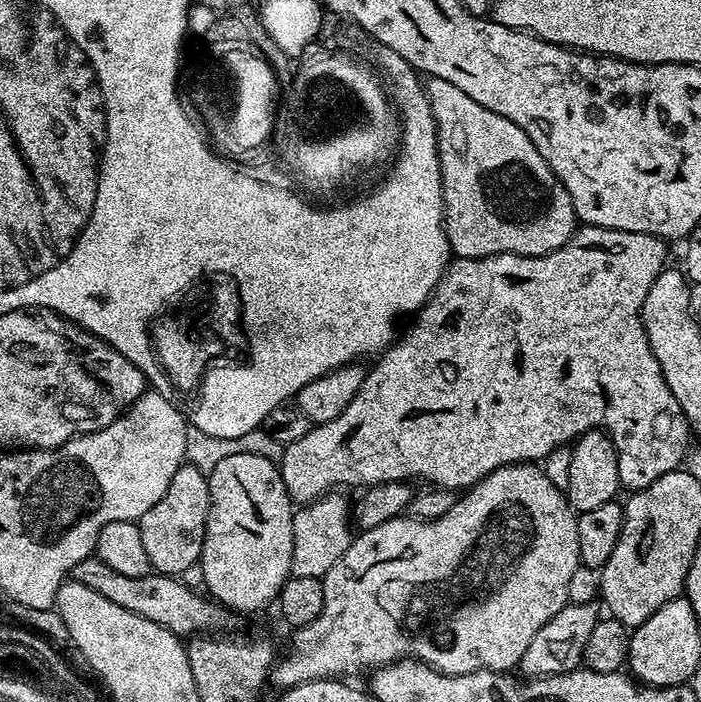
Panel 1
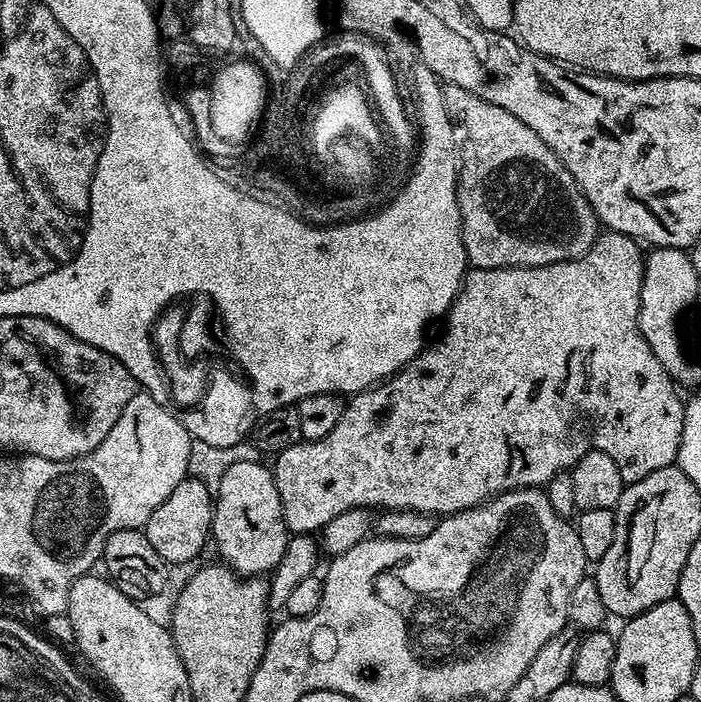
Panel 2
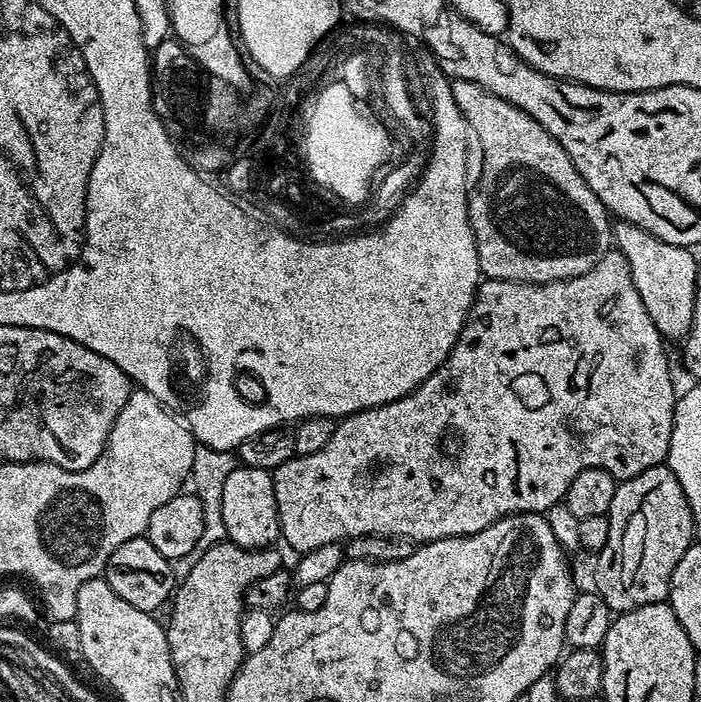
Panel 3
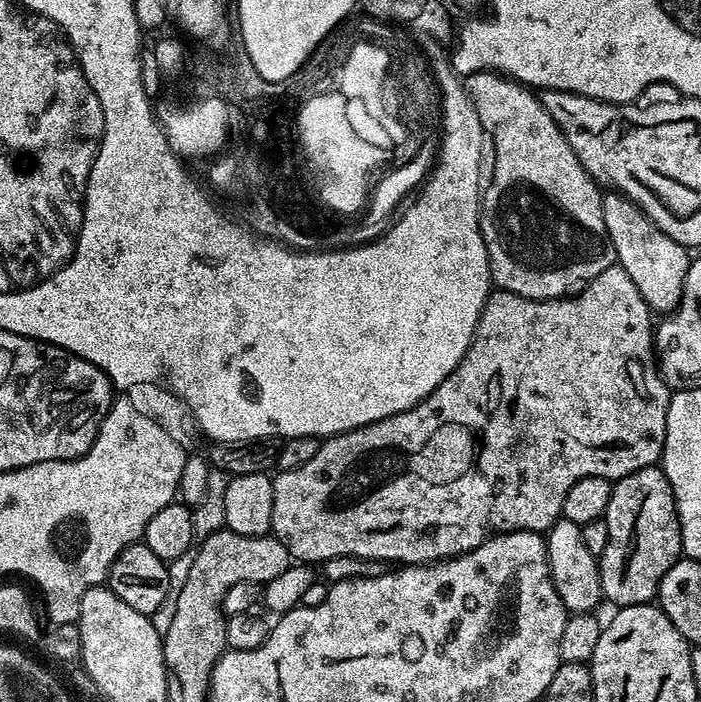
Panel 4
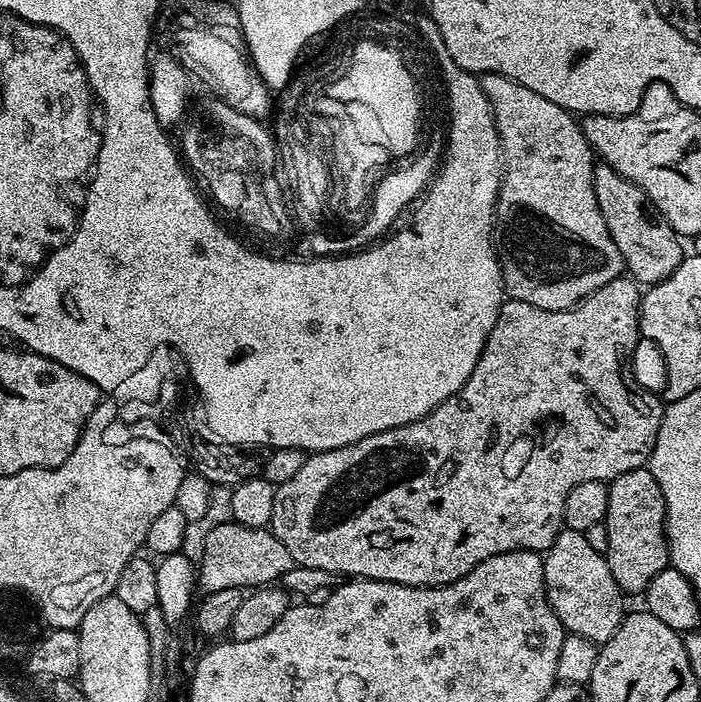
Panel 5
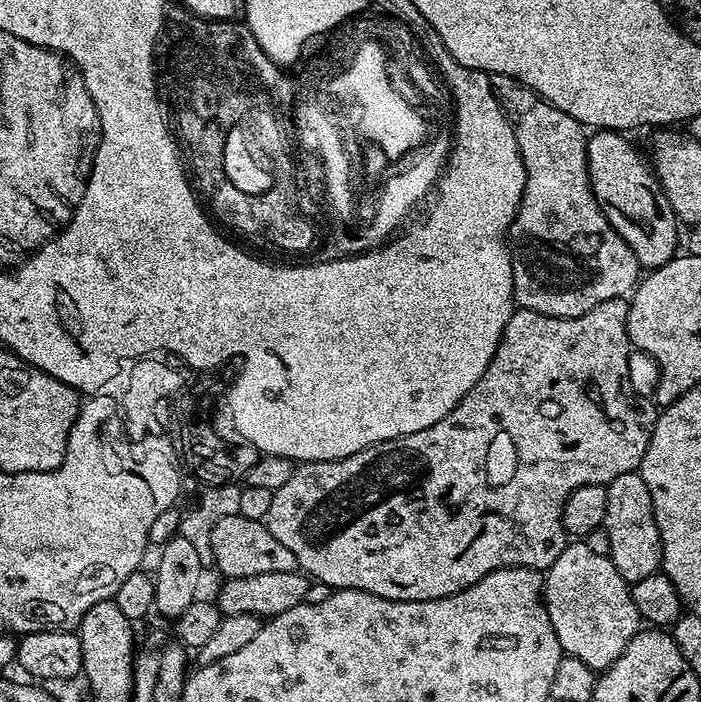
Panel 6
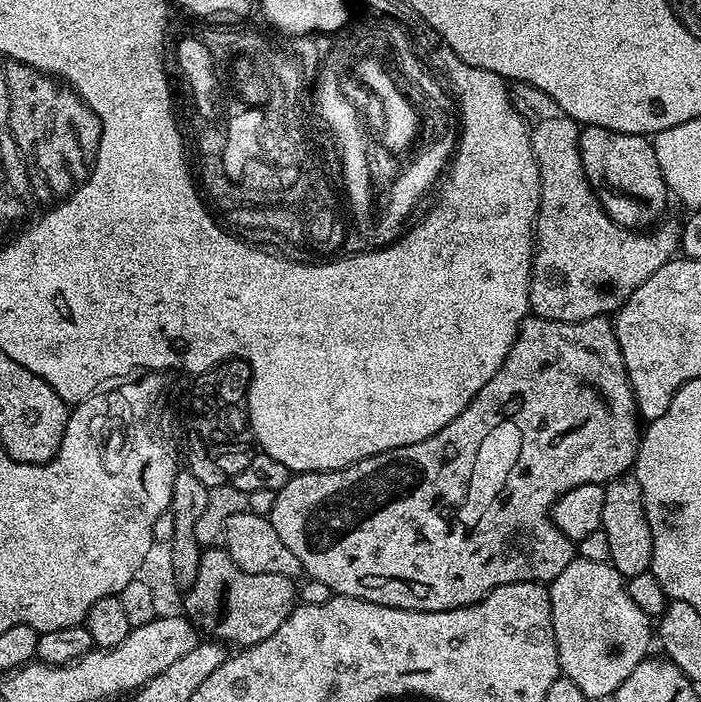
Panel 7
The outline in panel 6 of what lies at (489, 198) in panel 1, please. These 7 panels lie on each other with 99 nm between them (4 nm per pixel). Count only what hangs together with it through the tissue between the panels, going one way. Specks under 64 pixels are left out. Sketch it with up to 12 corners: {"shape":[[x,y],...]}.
{"shape":[[535,102],[508,227],[512,299],[578,318],[642,269],[588,177],[583,124]]}

